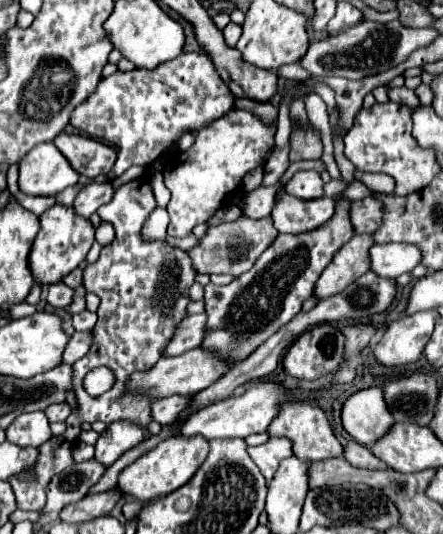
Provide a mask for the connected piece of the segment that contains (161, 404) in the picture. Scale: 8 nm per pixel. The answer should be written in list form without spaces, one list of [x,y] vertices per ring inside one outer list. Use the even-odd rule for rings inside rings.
[[[180,395],[168,399],[156,399],[156,403],[152,403],[152,419],[158,421],[160,425],[170,425],[176,419],[176,415],[184,407],[188,407],[188,399],[190,397],[180,397]]]

